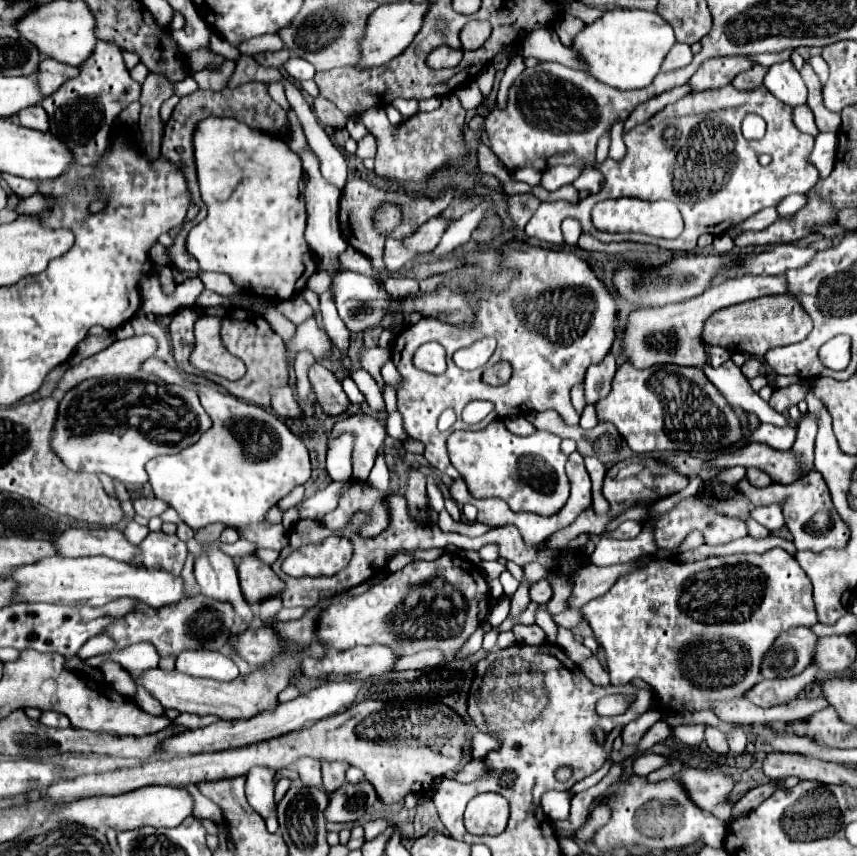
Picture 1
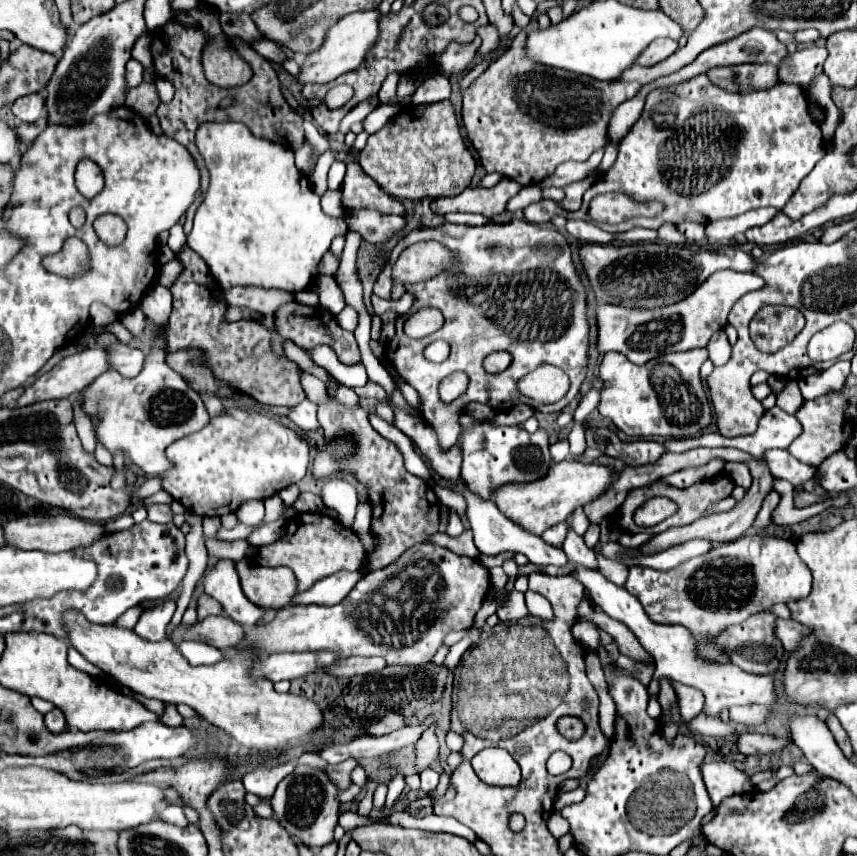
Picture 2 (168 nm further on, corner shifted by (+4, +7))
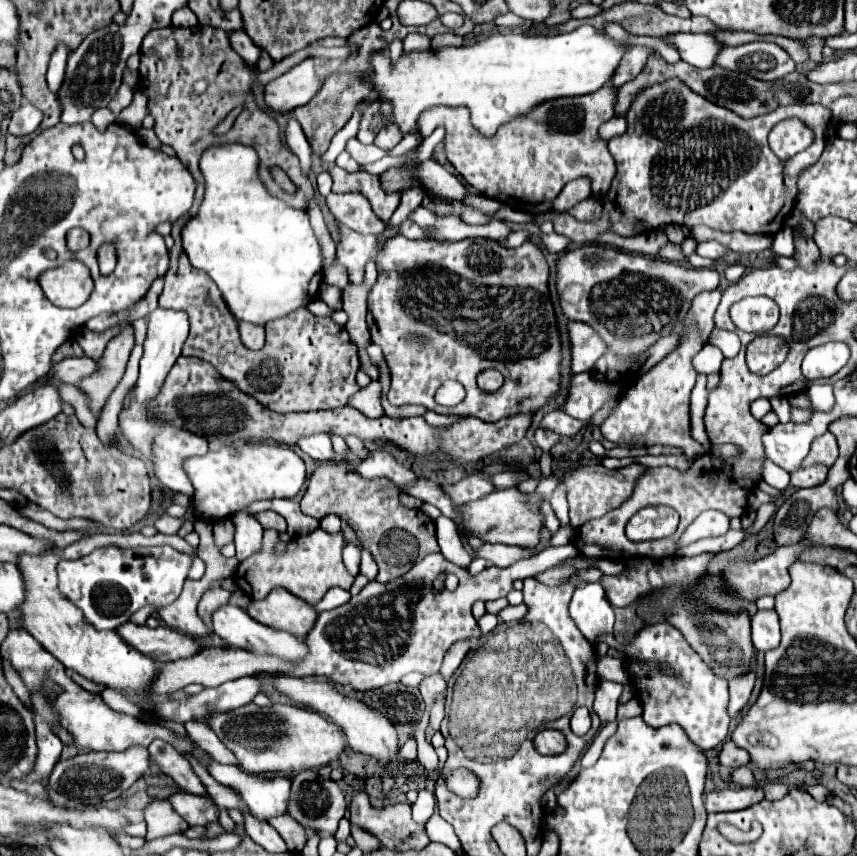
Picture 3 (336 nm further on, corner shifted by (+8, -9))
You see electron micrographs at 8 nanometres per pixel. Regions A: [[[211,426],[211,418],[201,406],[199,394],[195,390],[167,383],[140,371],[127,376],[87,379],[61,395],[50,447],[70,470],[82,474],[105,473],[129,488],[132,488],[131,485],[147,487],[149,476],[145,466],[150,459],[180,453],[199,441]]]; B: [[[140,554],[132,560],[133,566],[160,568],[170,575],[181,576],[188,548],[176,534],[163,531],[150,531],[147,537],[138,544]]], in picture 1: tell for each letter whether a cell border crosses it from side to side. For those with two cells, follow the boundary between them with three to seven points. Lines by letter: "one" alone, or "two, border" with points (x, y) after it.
A: one
B: one

